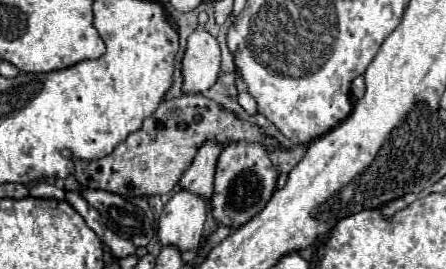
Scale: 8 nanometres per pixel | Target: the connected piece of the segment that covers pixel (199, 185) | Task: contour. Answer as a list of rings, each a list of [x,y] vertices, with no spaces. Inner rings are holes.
[[[205,142],[199,148],[193,164],[181,176],[179,180],[181,188],[189,190],[191,194],[201,194],[205,200],[209,200],[213,194],[213,174],[215,174],[219,152],[221,152],[219,144]]]

